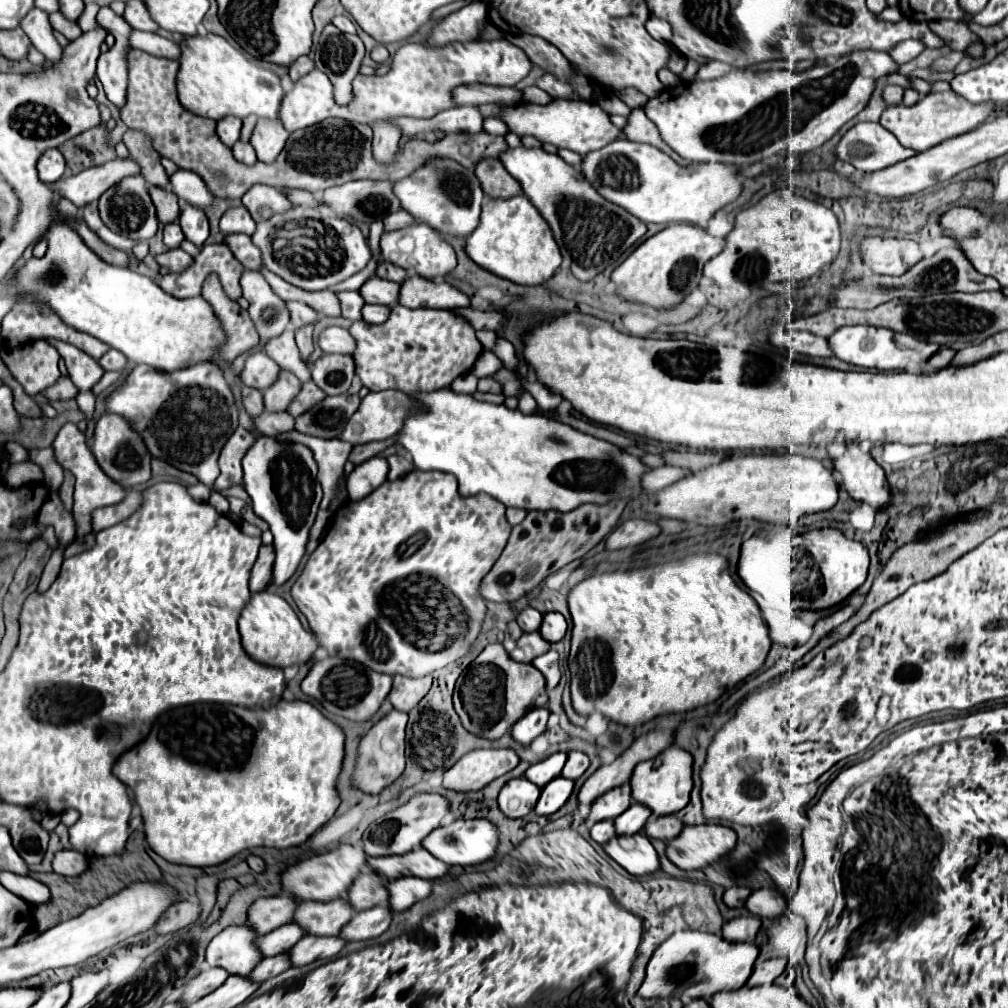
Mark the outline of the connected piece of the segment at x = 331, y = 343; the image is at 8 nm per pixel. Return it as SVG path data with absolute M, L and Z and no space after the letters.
M332 326L326 328L320 334L320 348L324 352L336 352L336 354L354 354L356 350L356 340L352 338L352 334L346 328L340 326Z

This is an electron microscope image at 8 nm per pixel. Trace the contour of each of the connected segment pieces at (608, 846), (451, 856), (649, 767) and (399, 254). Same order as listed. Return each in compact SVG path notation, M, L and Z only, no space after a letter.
M642 832L628 838L632 840L632 848L624 848L620 838L614 836L610 842L604 844L604 852L632 876L646 876L656 872L660 868L660 862L650 840Z
M454 820L448 826L432 830L424 840L422 848L428 850L434 858L440 858L448 866L474 866L494 856L496 850L496 826L484 820Z
M670 746L660 756L656 756L654 760L640 762L634 768L630 784L632 784L632 798L636 802L648 806L652 810L652 814L656 814L656 816L676 814L678 810L682 810L690 802L692 756L678 746Z
M424 222L408 226L404 230L384 232L382 240L380 240L380 248L384 252L386 262L392 262L404 270L414 270L418 276L428 278L428 280L442 278L456 268L456 254L452 250L452 246L446 244L440 238L440 234L432 228L428 228L428 224L424 224Z

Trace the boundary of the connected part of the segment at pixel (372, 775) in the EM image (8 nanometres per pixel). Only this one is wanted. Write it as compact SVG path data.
M392 710L388 716L384 716L380 722L376 722L370 732L360 740L358 754L356 754L356 766L352 776L352 786L364 794L380 794L384 788L388 788L394 780L400 778L404 772L406 760L404 760L404 728L408 722L408 714Z

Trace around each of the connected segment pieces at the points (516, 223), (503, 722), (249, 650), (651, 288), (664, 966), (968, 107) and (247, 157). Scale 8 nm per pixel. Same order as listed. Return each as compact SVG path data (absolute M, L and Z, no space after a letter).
M514 196L510 200L488 198L482 206L480 226L466 238L466 252L484 270L522 286L546 282L554 276L562 262L548 222L544 222L526 196Z
M488 644L480 656L464 670L464 674L460 676L460 680L456 682L456 688L454 688L454 710L458 712L460 720L462 720L462 726L472 732L474 736L480 736L480 738L486 738L486 740L498 740L502 738L528 710L532 708L540 708L548 702L548 696L546 696L546 680L542 676L540 670L536 670L532 664L520 664L520 662L514 662L508 652L504 650L502 644Z
M270 590L252 594L250 602L246 604L246 608L240 614L238 630L240 630L240 636L242 636L244 652L252 660L256 660L264 666L276 666L276 668L300 666L300 664L306 664L318 648L314 634L306 632L302 628L298 616L290 608L290 604Z
M670 224L658 234L642 242L610 276L620 296L628 302L638 302L656 310L668 310L682 300L682 294L692 292L702 278L704 264L724 248L724 240L710 236L706 230L692 224Z
M680 930L672 934L650 958L646 966L646 978L638 990L642 998L674 998L682 996L684 990L702 984L704 980L714 978L720 982L722 990L736 990L746 984L752 974L758 948L744 942L728 942L720 936L698 932L698 930Z
M938 81L931 84L932 94L924 96L918 104L914 106L890 106L882 118L880 118L880 124L890 130L898 142L906 148L912 148L916 152L924 152L940 142L944 142L946 138L954 138L954 136L960 136L964 132L970 132L972 128L976 128L978 124L986 122L986 120L992 120L1000 110L1002 106L996 104L996 102L982 102L982 104L970 104L968 100L964 100L960 94L956 94L951 89L949 83L944 81Z
M238 140L234 146L232 146L232 154L238 162L244 162L244 164L254 164L258 158L256 158L256 152L254 148L248 144L248 142L242 142Z

